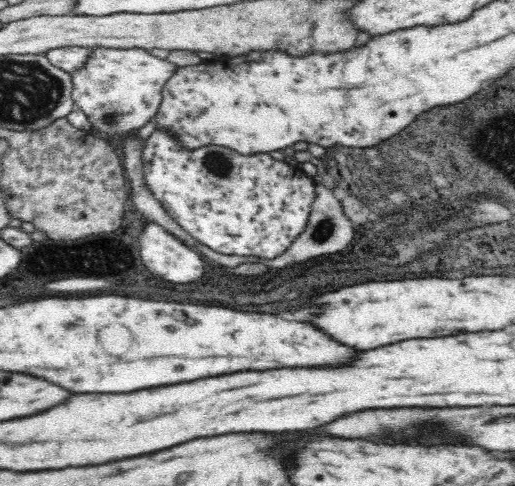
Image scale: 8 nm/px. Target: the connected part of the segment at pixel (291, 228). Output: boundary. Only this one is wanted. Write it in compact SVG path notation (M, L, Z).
M160 130L149 136L142 161L147 185L165 211L213 252L273 260L308 223L316 184L301 165L277 162L267 154L245 158L221 146L189 152Z

